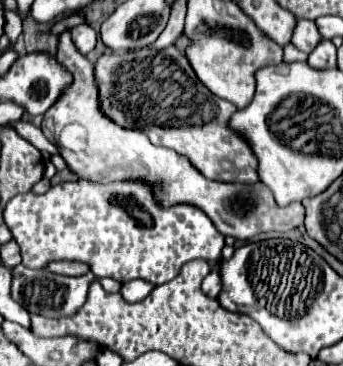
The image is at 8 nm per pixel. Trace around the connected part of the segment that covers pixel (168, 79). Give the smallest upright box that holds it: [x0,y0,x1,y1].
[95,45,259,185]

